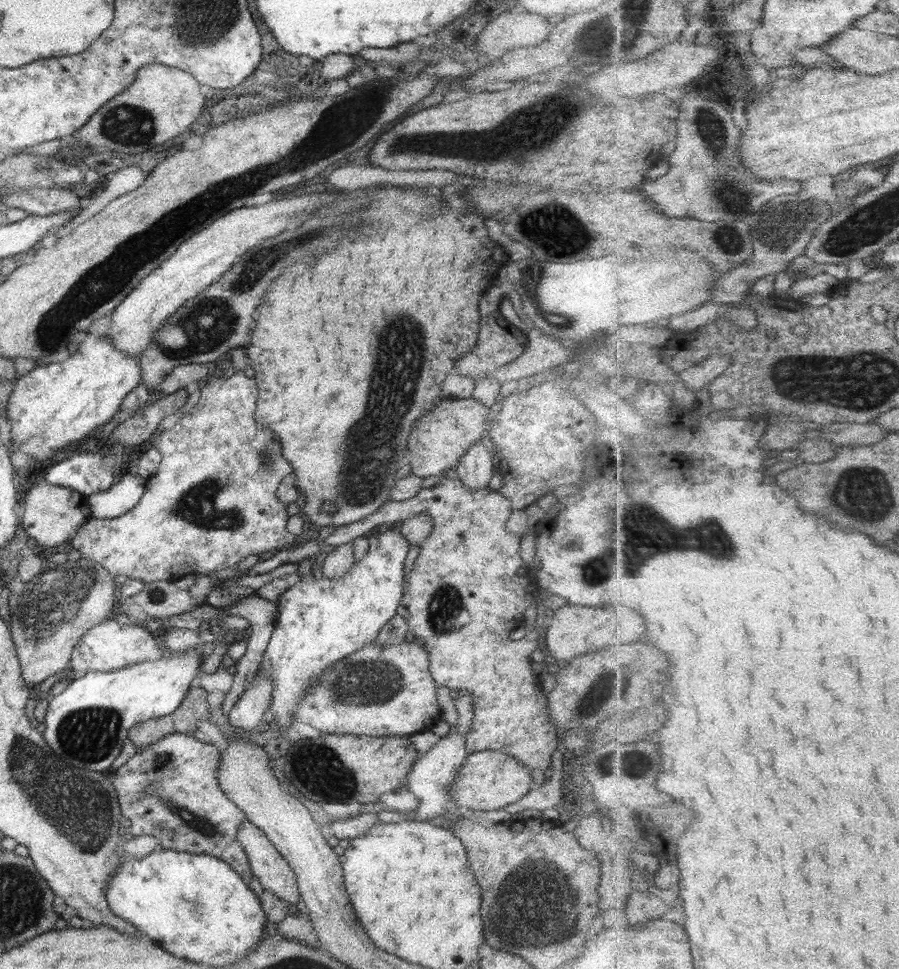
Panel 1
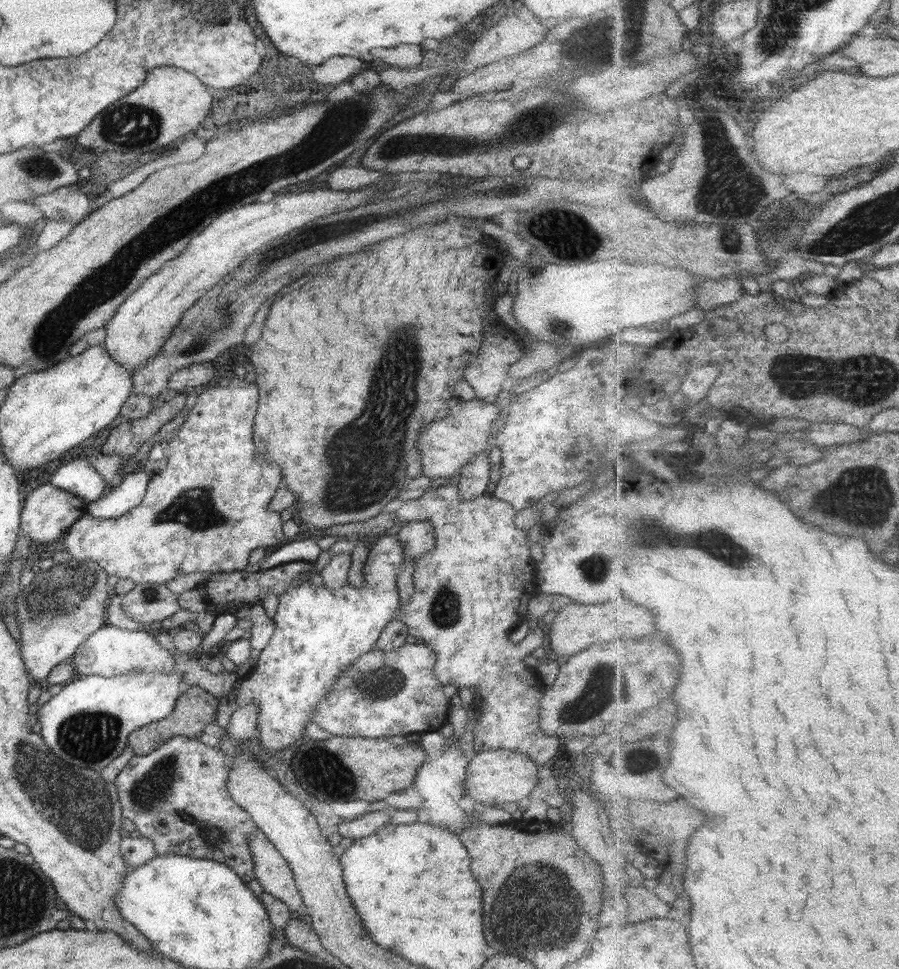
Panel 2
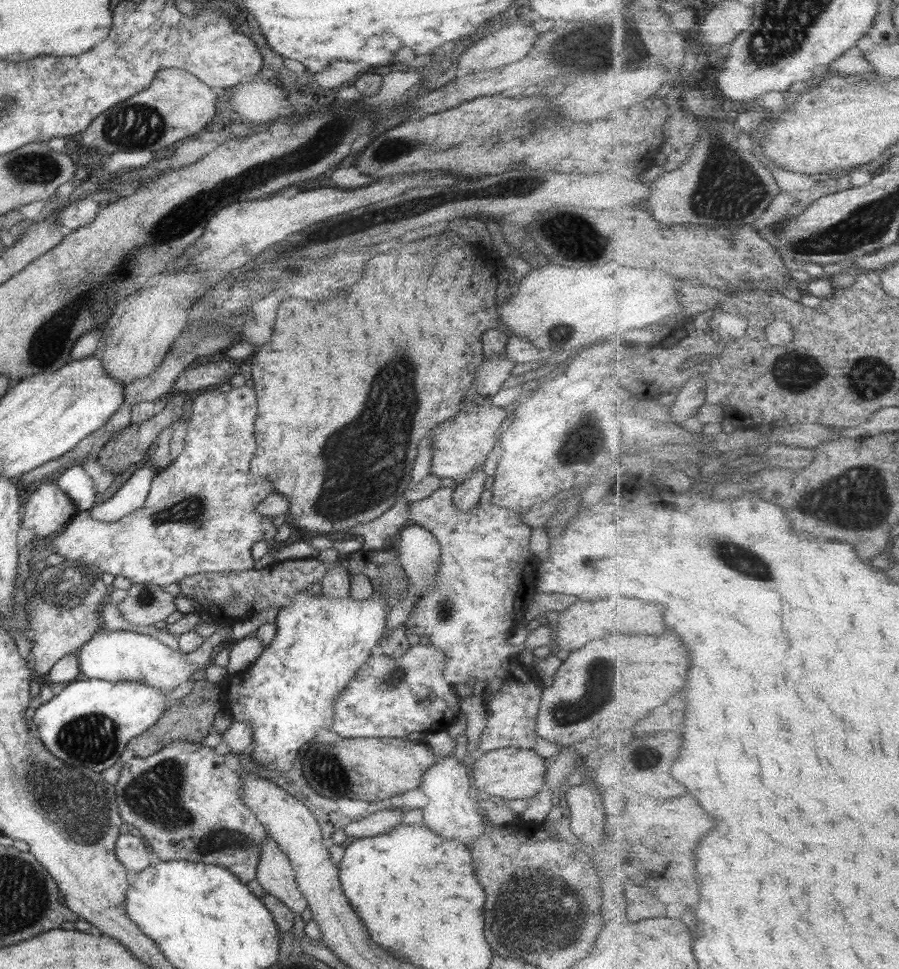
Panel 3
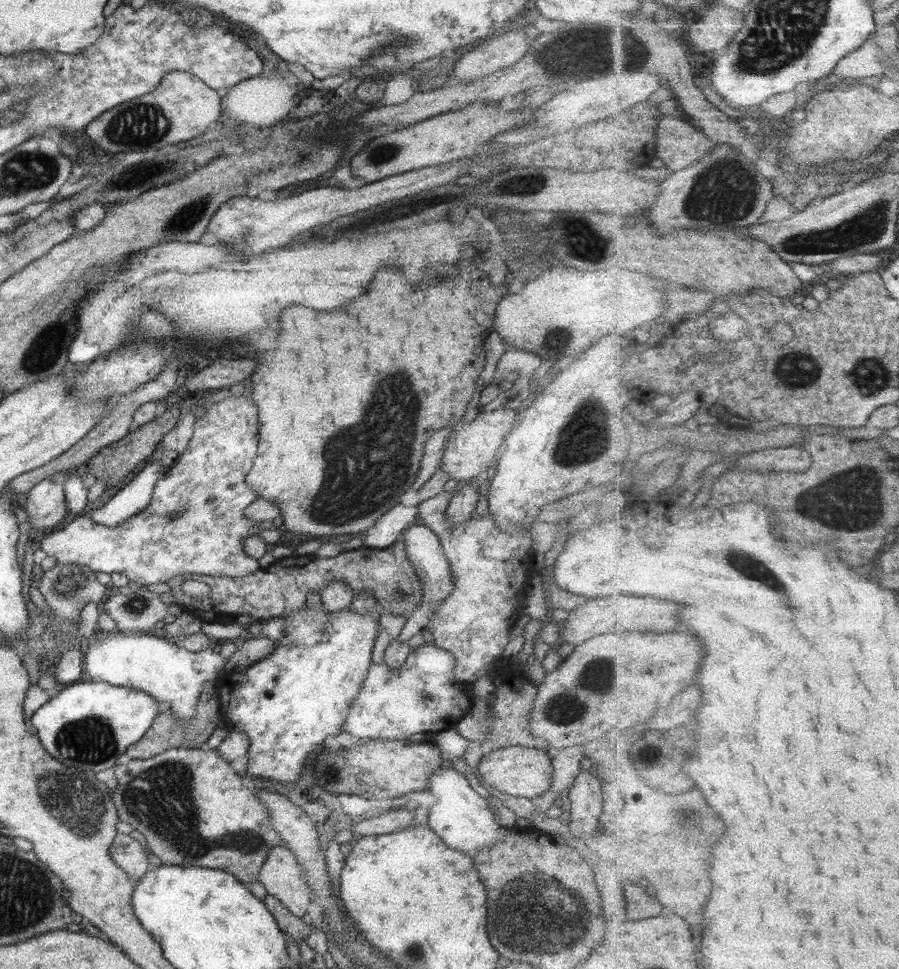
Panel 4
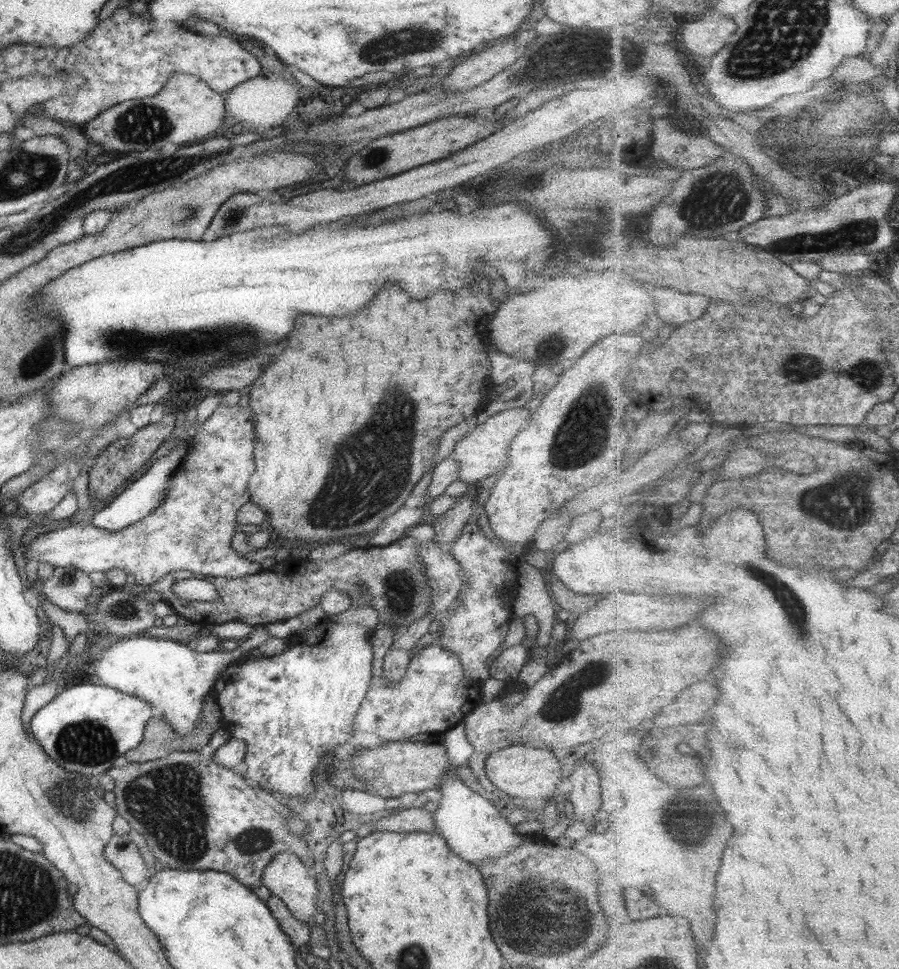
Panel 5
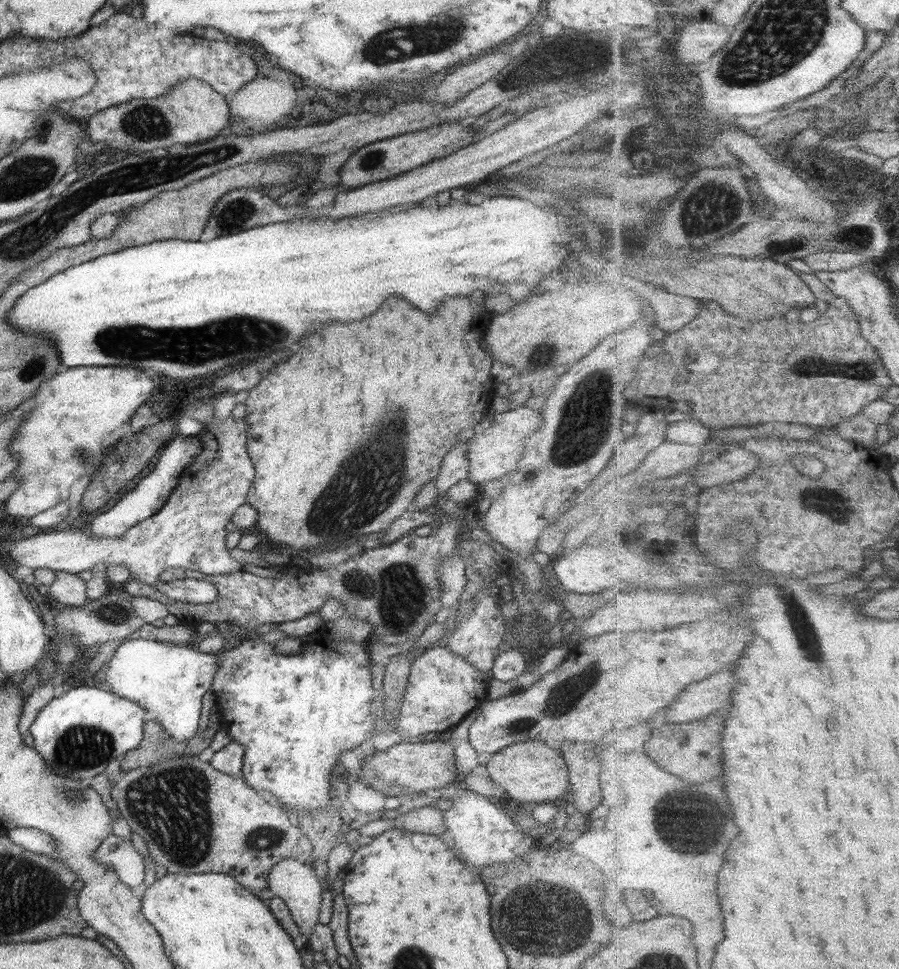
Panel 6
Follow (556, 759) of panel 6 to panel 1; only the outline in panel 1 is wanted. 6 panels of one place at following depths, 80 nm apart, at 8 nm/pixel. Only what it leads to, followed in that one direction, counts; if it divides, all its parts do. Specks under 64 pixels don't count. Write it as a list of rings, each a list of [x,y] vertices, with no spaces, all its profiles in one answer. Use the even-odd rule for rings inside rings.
[[[496,750],[477,751],[466,756],[448,793],[458,805],[468,808],[470,814],[480,814],[485,810],[503,809],[503,806],[523,798],[530,790],[531,782],[531,771],[508,754]]]

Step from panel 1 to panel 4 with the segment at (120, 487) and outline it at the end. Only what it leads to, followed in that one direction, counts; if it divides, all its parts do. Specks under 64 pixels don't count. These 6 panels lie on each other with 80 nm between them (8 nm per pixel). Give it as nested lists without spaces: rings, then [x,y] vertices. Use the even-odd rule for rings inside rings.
[[[160,462],[145,465],[133,480],[115,493],[112,499],[94,510],[90,520],[111,529],[139,514],[151,501],[155,481],[169,472],[171,465]]]

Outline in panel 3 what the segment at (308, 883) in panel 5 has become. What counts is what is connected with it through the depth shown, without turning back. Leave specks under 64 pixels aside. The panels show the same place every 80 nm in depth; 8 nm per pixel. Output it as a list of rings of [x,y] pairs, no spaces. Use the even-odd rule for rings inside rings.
[[[264,838],[260,844],[256,880],[265,894],[279,899],[295,915],[308,908],[307,901],[298,889],[289,859],[270,838]]]

